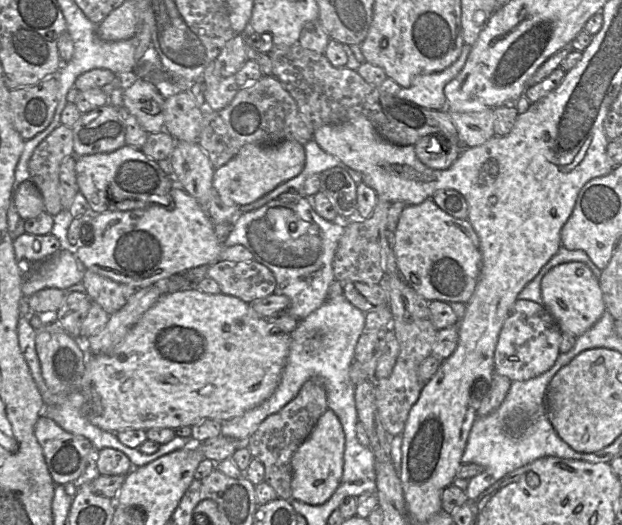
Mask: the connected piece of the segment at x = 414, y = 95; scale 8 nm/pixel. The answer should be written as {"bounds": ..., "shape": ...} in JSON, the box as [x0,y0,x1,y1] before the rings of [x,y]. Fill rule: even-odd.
{"bounds":[396,43,471,110],"shape":[[[464,43],[460,56],[453,64],[441,72],[419,75],[413,80],[411,86],[401,88],[396,98],[429,110],[446,110],[444,87],[462,70],[471,47]]]}

